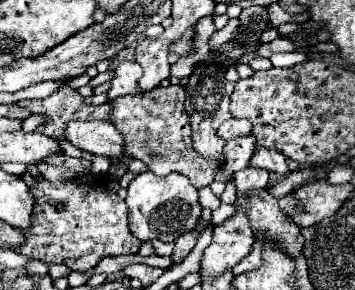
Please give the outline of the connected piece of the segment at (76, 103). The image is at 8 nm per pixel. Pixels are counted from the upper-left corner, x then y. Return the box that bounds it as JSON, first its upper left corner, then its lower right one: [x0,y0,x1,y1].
[17,88,109,140]

